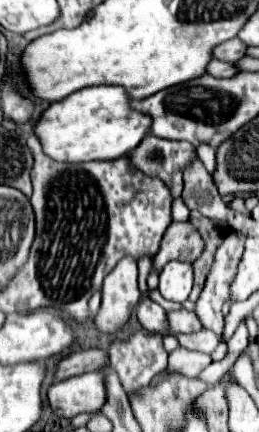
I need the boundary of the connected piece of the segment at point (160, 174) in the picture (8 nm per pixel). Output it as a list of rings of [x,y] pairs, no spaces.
[[[148,134],[132,152],[126,154],[128,162],[136,170],[144,172],[146,176],[160,178],[170,188],[172,198],[182,194],[184,168],[188,168],[196,156],[198,154],[192,144],[160,140],[152,134]]]

